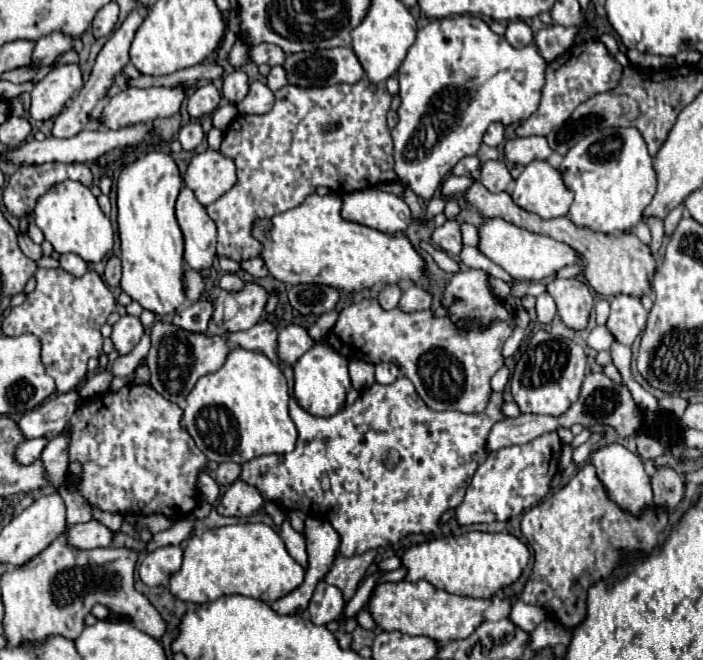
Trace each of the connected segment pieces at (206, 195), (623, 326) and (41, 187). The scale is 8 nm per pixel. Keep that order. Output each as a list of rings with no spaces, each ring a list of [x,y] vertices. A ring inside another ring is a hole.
[[[206,150],[192,158],[184,184],[192,188],[202,206],[210,206],[236,184],[236,166],[220,152]]]
[[[620,294],[610,300],[610,316],[606,326],[620,344],[632,346],[634,340],[644,332],[646,320],[648,312],[638,298]]]
[[[48,162],[42,166],[20,166],[4,184],[4,194],[2,202],[14,218],[22,220],[26,216],[34,216],[34,204],[42,194],[46,194],[54,184],[60,184],[64,180],[76,180],[82,182],[84,186],[92,186],[92,170],[86,164],[62,164],[62,162]]]

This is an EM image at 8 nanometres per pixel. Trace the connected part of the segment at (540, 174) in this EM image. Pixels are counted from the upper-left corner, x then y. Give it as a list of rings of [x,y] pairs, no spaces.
[[[532,162],[516,178],[512,200],[544,220],[566,216],[572,204],[572,192],[564,186],[562,176],[548,162]]]

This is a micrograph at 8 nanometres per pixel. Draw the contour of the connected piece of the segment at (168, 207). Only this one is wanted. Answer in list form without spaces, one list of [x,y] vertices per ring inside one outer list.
[[[148,152],[124,166],[118,178],[118,232],[122,242],[122,282],[120,288],[142,308],[164,316],[176,312],[176,306],[186,302],[184,290],[184,238],[174,216],[174,202],[182,188],[182,178],[174,160],[164,152]]]

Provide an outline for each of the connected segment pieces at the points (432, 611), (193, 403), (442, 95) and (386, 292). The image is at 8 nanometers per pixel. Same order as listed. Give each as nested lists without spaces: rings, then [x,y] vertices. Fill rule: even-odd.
[[[382,582],[374,586],[374,592],[368,602],[368,612],[372,614],[376,626],[380,630],[398,630],[410,636],[428,636],[438,644],[466,638],[482,624],[482,612],[492,604],[492,598],[468,598],[468,596],[454,596],[444,590],[436,590],[430,582]]]
[[[234,348],[224,366],[202,376],[184,408],[184,428],[210,462],[240,462],[264,454],[292,452],[298,432],[288,414],[286,378],[262,352]]]
[[[464,14],[430,20],[418,32],[398,70],[402,104],[398,108],[398,124],[392,130],[398,180],[418,198],[430,200],[450,174],[450,168],[478,152],[482,136],[492,122],[514,126],[536,112],[544,70],[546,62],[534,44],[514,48],[480,18]],[[518,70],[526,74],[522,84],[514,80]]]
[[[384,286],[382,292],[378,294],[378,304],[384,308],[384,310],[392,310],[398,306],[398,300],[402,296],[402,288],[400,286]]]

